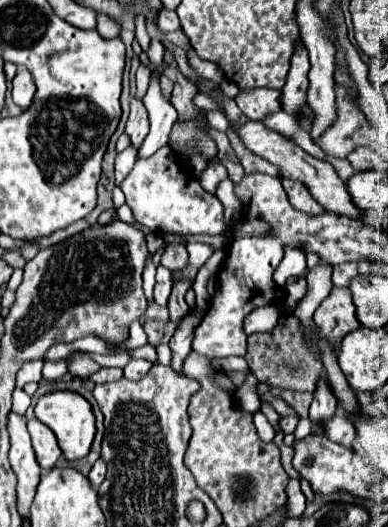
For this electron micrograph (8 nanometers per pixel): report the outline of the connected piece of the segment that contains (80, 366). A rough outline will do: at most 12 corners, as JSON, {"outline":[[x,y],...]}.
{"outline":[[75,353],[69,361],[69,373],[89,377],[99,369],[87,353]]}

